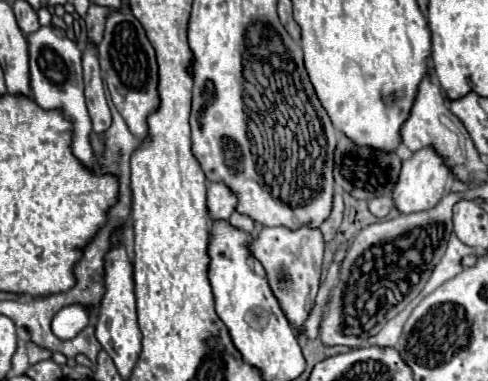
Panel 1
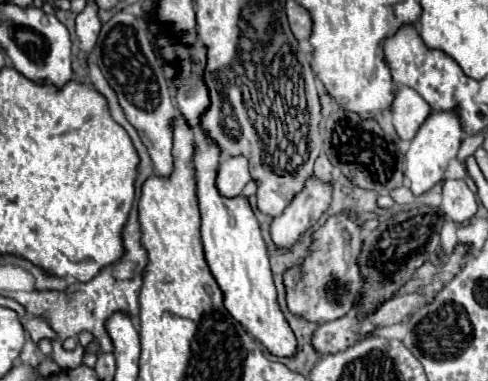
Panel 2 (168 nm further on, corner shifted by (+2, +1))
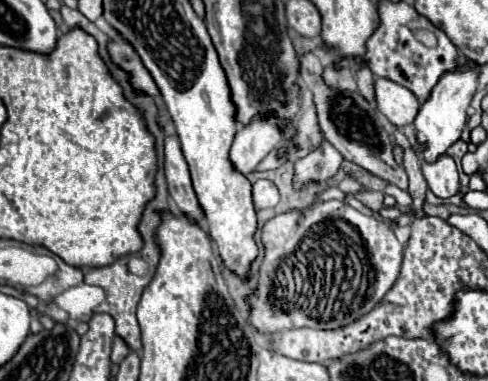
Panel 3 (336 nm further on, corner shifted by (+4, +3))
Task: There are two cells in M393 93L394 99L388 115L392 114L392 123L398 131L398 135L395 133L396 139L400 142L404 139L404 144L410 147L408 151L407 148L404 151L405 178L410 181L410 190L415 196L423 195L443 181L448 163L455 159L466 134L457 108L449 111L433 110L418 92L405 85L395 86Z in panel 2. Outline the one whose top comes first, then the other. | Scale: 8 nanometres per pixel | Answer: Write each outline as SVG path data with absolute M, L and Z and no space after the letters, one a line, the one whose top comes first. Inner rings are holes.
M395 86L393 93L394 99L388 115L392 114L392 123L398 131L398 135L395 133L396 139L400 142L404 139L404 144L407 144L414 138L420 125L433 109L418 92L410 87Z
M457 108L449 111L433 110L428 114L428 118L420 125L414 138L407 143L410 149L407 151L406 148L404 151L405 178L410 181L410 190L415 196L423 195L443 181L448 163L451 159L455 159L465 136Z

